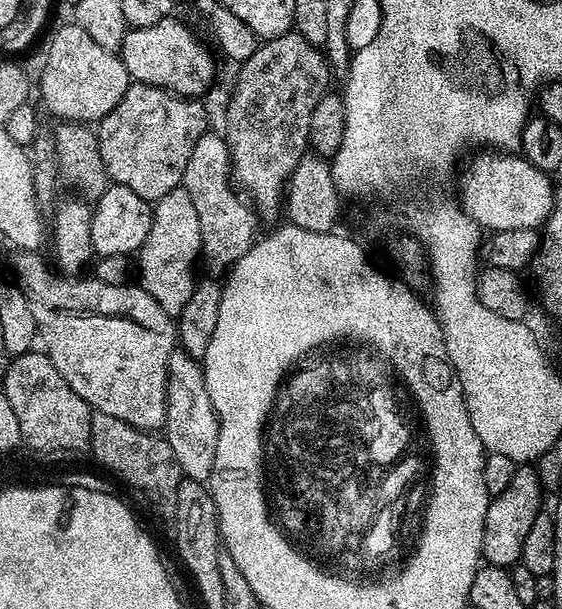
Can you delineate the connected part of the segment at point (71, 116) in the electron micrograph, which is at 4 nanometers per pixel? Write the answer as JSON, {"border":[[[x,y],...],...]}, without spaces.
{"border":[[[67,21],[51,35],[43,72],[37,75],[37,95],[59,121],[94,124],[101,120],[125,97],[125,89],[133,80],[125,69],[122,58],[114,51],[101,49],[85,29]]]}

